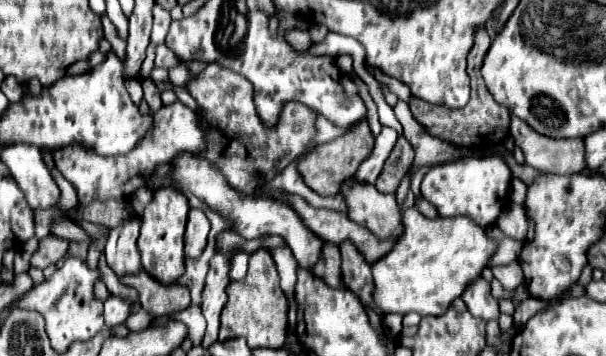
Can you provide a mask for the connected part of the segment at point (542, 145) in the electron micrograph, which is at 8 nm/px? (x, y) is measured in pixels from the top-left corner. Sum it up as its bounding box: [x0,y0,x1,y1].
[510,116,588,174]

